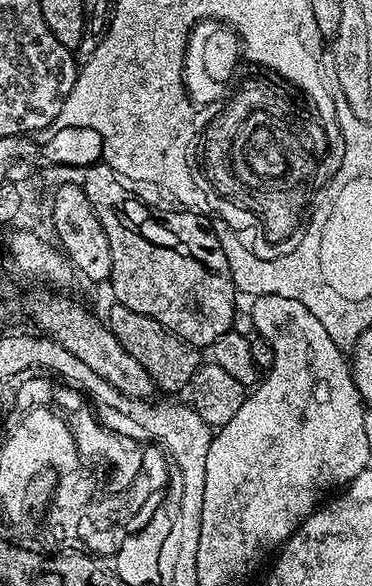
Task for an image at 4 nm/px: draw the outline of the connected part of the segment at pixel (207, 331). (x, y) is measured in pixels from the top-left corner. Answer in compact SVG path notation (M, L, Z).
M88 164L84 172L87 173L81 177L83 189L89 202L93 202L101 226L105 226L109 254L113 254L109 287L115 295L114 299L129 306L129 310L137 310L137 314L153 318L153 322L161 322L165 330L200 350L221 338L221 334L232 331L233 314L237 309L237 289L231 280L229 262L225 258L225 250L221 250L221 242L214 227L210 223L206 224L203 221L206 219L200 213L190 210L175 210L179 212L154 216L137 197L127 196L128 185L116 176L108 164Z

